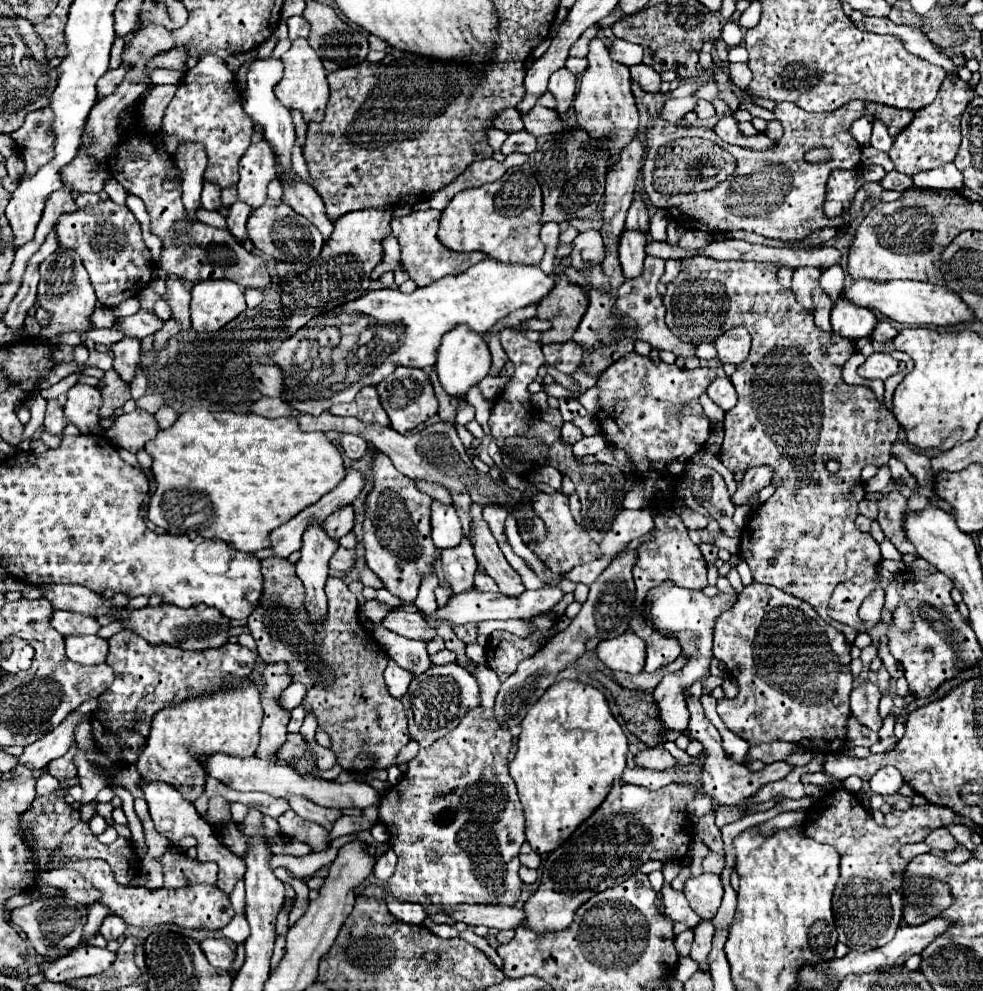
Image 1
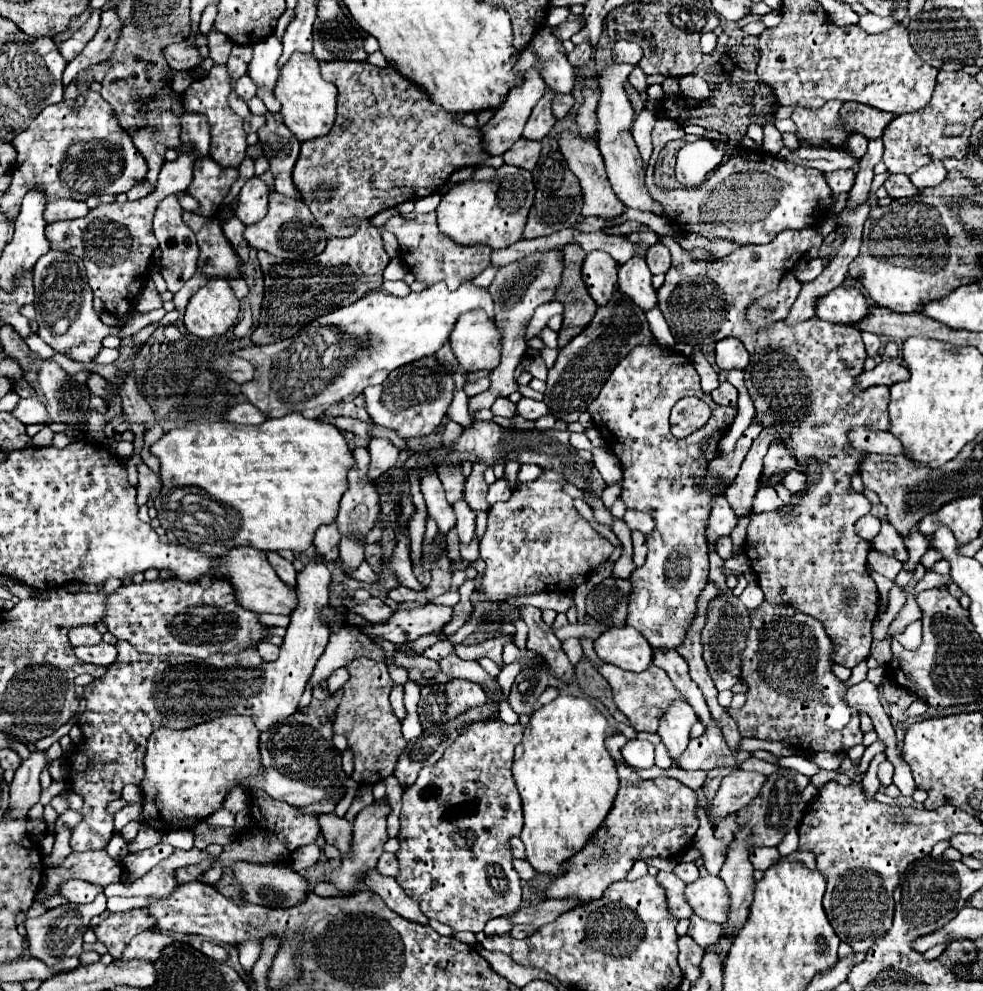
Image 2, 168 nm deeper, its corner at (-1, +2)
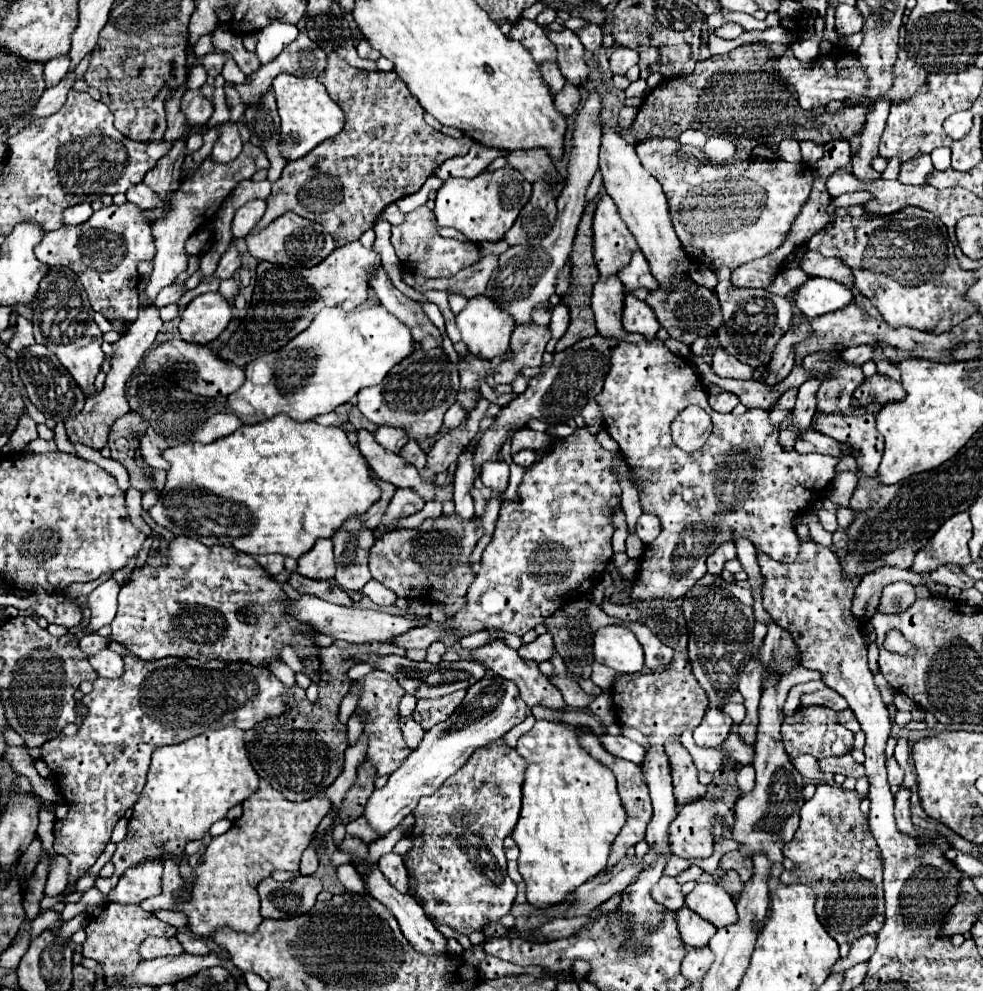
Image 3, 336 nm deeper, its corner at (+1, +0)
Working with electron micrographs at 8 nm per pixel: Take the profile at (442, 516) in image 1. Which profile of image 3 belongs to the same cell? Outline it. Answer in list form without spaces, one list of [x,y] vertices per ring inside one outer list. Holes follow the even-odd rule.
[[[360,431],[358,433],[358,447],[360,447],[360,453],[366,457],[366,461],[370,463],[370,467],[374,469],[374,473],[378,473],[378,477],[382,477],[384,481],[394,483],[396,487],[414,489],[424,501],[432,501],[434,499],[436,485],[428,483],[418,473],[418,469],[412,463],[408,463],[404,457],[384,451],[374,441],[372,433]]]

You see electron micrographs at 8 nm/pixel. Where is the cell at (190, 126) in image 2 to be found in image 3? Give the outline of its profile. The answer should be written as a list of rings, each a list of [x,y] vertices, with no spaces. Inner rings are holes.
[[[186,91],[180,101],[180,109],[190,127],[206,127],[214,111],[208,99],[200,99],[200,91]]]

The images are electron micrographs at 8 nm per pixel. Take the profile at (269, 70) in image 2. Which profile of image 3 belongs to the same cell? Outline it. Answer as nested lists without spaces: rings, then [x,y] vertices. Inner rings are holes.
[[[270,23],[264,27],[264,31],[258,33],[258,45],[256,45],[256,55],[260,63],[268,63],[280,55],[280,51],[292,43],[298,37],[298,27],[296,25],[284,25],[284,23]]]

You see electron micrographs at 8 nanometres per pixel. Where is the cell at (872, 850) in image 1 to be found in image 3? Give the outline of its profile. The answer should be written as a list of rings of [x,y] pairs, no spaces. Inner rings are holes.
[[[820,783],[816,795],[804,803],[800,811],[800,827],[790,843],[784,845],[784,857],[794,861],[792,871],[780,875],[782,883],[808,883],[816,891],[816,911],[820,923],[836,939],[836,943],[854,943],[864,935],[878,933],[884,925],[884,887],[882,887],[882,869],[884,859],[880,849],[870,833],[868,819],[860,811],[862,795],[852,789],[846,791],[838,783]]]

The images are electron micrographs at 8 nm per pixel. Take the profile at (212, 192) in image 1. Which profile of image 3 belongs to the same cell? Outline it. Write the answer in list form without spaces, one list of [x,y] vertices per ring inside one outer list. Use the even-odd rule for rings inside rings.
[[[246,143],[240,157],[236,157],[232,163],[220,165],[220,163],[212,163],[212,159],[204,159],[200,169],[180,185],[180,189],[172,195],[170,211],[166,211],[166,215],[160,217],[152,225],[152,233],[154,233],[154,239],[156,239],[158,253],[154,257],[154,271],[152,271],[144,291],[142,291],[142,297],[140,297],[144,305],[150,305],[156,299],[156,295],[160,293],[160,289],[172,285],[176,275],[186,269],[186,251],[184,251],[186,239],[214,217],[214,213],[218,211],[222,201],[228,197],[228,191],[232,191],[240,181],[250,179],[262,167],[264,169],[270,167],[264,151],[254,147],[252,143]]]

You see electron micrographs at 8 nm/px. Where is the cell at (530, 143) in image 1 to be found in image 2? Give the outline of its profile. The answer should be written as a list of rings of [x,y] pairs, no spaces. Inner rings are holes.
[[[546,85],[546,91],[542,95],[542,99],[536,103],[536,107],[532,109],[532,115],[524,127],[522,137],[532,139],[532,141],[540,141],[544,139],[544,135],[552,129],[552,125],[556,123],[556,117],[552,113],[552,101],[554,101],[556,93]]]

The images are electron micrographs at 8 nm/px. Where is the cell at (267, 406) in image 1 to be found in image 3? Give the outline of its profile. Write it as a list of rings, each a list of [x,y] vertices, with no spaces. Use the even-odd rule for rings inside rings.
[[[216,413],[212,415],[192,437],[192,441],[200,441],[200,443],[210,443],[214,439],[226,437],[232,431],[236,431],[238,427],[242,427],[242,421],[234,415],[234,413]]]

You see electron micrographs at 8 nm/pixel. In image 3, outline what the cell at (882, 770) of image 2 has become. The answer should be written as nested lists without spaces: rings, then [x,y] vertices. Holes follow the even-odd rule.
[[[894,757],[886,761],[886,769],[888,769],[888,783],[900,785],[902,783],[902,777],[904,777],[904,771],[898,767],[898,763],[896,763]]]

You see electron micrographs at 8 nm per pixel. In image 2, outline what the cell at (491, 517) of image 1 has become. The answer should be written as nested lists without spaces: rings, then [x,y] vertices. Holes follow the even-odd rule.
[[[502,477],[502,479],[496,479],[496,481],[488,487],[488,497],[486,497],[486,499],[488,499],[490,505],[494,505],[496,501],[508,501],[510,495],[512,495],[510,483],[508,483],[506,477]]]

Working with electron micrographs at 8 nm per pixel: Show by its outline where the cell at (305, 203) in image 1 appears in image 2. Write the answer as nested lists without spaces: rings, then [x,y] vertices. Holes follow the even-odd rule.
[[[272,113],[266,115],[266,123],[258,129],[258,141],[262,145],[264,157],[270,161],[270,171],[274,173],[274,189],[282,195],[300,199],[292,183],[292,169],[300,153],[300,143],[290,133],[282,121],[278,121]]]

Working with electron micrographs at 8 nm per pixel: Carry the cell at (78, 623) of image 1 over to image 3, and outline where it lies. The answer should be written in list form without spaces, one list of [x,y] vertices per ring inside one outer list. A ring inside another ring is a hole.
[[[90,633],[90,635],[84,635],[80,639],[80,649],[86,653],[86,655],[94,655],[96,651],[104,649],[106,647],[106,639],[100,637],[98,633]]]

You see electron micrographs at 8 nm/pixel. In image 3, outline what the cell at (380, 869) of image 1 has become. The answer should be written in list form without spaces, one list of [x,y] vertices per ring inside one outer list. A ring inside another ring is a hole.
[[[388,853],[382,855],[378,861],[380,871],[384,873],[384,877],[402,893],[408,893],[408,871],[404,867],[404,861],[400,855],[396,853]]]

